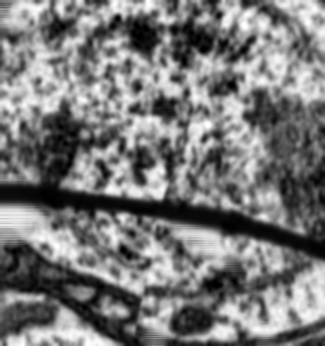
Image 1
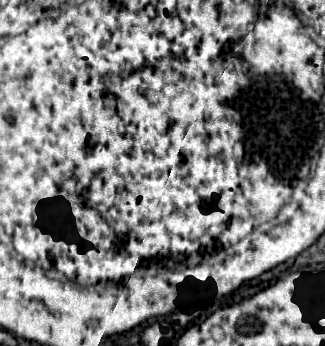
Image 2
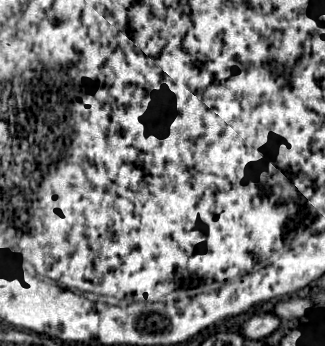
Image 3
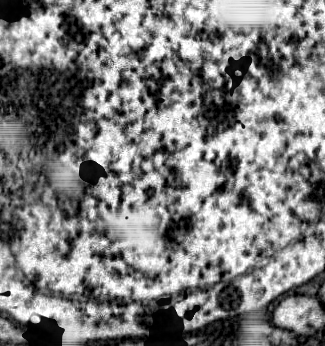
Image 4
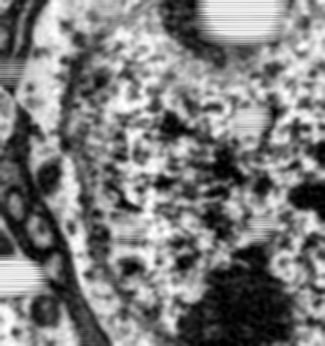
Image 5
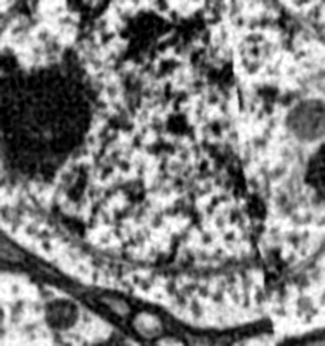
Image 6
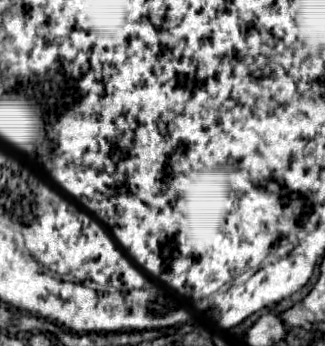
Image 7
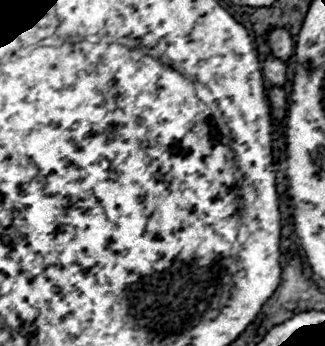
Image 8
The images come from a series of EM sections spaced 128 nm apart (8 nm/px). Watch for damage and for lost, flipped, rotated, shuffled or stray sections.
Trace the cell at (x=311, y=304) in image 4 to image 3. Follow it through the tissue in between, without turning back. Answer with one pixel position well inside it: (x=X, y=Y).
(x=262, y=326)

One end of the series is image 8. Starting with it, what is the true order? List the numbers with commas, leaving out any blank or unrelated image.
8, 2, 6, 5, 1, 3, 7, 4

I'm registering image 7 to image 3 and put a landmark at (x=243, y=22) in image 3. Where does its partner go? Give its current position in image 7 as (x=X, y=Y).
(x=238, y=40)

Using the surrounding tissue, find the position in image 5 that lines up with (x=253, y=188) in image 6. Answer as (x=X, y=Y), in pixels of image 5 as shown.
(x=178, y=95)

